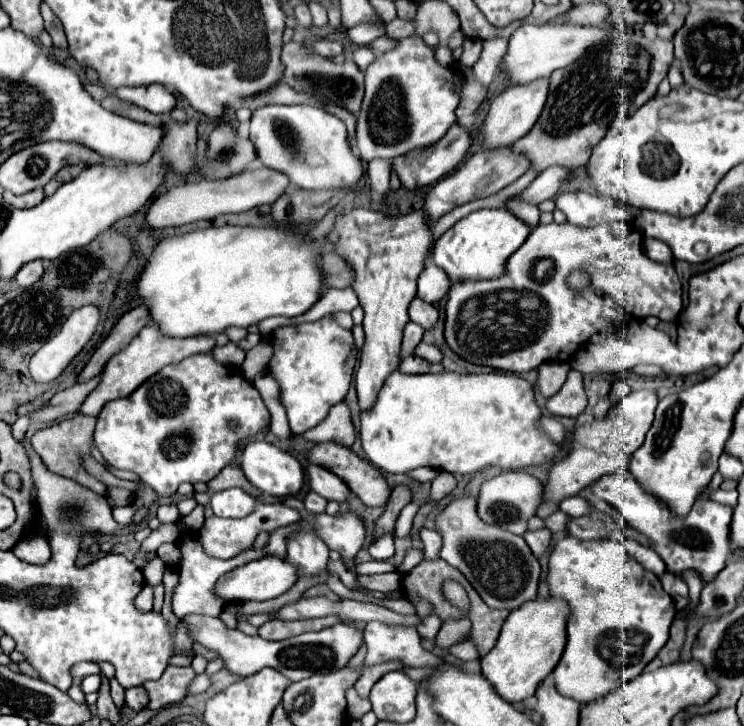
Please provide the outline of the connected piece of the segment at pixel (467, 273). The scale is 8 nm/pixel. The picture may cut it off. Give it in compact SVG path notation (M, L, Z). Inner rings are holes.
M505 208L477 210L459 220L435 242L433 262L445 270L451 284L461 280L493 280L505 274L509 256L527 240L529 232L531 228Z

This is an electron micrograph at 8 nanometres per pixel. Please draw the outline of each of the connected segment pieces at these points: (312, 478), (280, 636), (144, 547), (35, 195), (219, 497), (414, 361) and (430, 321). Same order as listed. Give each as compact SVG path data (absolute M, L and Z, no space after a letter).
M309 464L307 476L309 476L309 486L313 488L313 492L323 496L325 500L333 500L333 502L339 502L339 504L349 502L351 492L349 492L347 484L339 476L335 476L333 472L329 472L327 468Z
M323 616L323 618L307 618L307 620L269 620L259 628L259 636L261 638L269 638L269 640L285 640L285 638L293 638L297 634L303 632L317 632L323 628L329 628L333 624L337 624L339 618L337 616Z
M161 524L159 529L153 530L150 536L145 539L145 542L142 542L133 562L135 562L139 568L143 568L143 566L145 566L145 558L143 558L143 556L153 551L156 546L158 548L161 542L171 542L171 536L169 536L171 532L173 532L173 538L177 538L177 536L175 536L175 534L179 534L177 524Z
M37 188L33 192L27 192L27 194L21 194L21 196L15 196L11 192L5 192L3 198L13 204L15 208L33 208L37 206L41 200L43 200L43 188Z
M229 488L223 492L215 492L211 496L211 508L215 516L221 518L243 518L253 512L257 500L243 492L241 488Z
M409 356L409 358L401 360L399 370L405 374L425 374L425 372L443 372L443 366L441 364L429 364L427 360L423 360L419 356Z
M415 298L411 302L411 306L409 306L409 318L411 318L411 322L421 324L423 330L431 330L433 324L437 324L439 314L437 314L437 310L431 304Z

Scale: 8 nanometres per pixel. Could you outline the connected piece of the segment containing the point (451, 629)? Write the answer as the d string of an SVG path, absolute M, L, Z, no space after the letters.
M467 618L445 620L439 634L437 634L437 644L443 646L443 648L449 648L455 642L461 642L461 640L469 638L469 630L471 630L471 622Z

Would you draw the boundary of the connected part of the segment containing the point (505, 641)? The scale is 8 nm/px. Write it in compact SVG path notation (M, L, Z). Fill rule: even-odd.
M547 598L531 600L509 614L497 644L481 658L481 672L501 698L511 704L523 702L527 696L533 696L537 684L553 672L565 648L567 612L569 610L561 600Z

